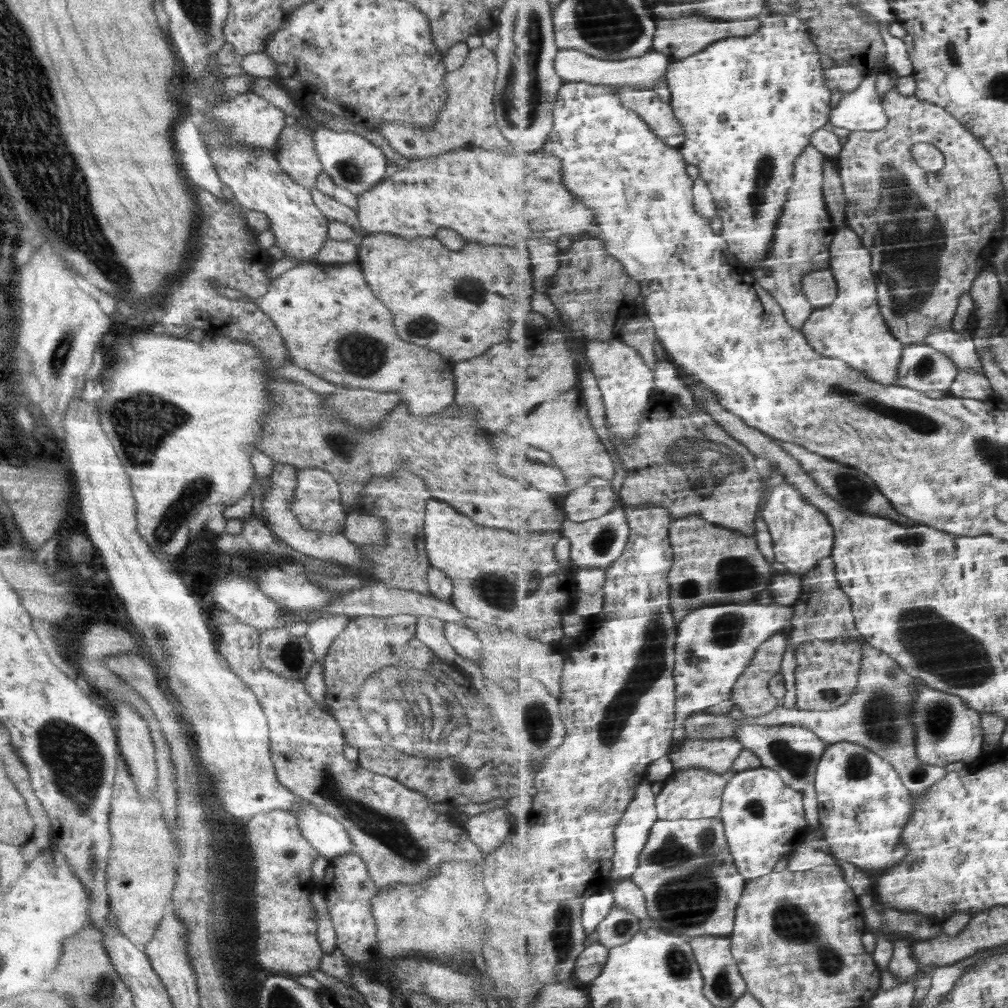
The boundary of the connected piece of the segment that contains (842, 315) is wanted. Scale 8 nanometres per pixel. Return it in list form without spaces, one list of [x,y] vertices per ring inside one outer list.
[[[849,225],[839,229],[833,244],[832,269],[837,276],[841,288],[837,301],[832,306],[816,309],[813,316],[801,330],[807,333],[809,343],[820,354],[832,358],[841,358],[856,369],[860,369],[875,381],[886,383],[887,386],[898,385],[902,360],[905,357],[906,345],[890,330],[889,323],[881,311],[877,277],[873,270],[873,251],[865,245],[862,235]]]

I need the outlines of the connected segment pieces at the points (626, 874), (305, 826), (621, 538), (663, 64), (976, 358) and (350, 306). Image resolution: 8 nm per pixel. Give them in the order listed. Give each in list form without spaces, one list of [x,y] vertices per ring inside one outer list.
[[[648,780],[638,786],[634,802],[626,810],[626,816],[617,829],[617,856],[614,857],[613,877],[620,880],[634,878],[642,862],[648,841],[653,834],[654,825],[660,820],[657,802],[658,795],[654,794],[654,786]]]
[[[302,800],[298,810],[294,812],[298,817],[298,827],[302,836],[319,852],[320,855],[330,858],[340,858],[353,853],[354,845],[350,835],[335,818],[322,814],[310,802]]]
[[[623,499],[618,502],[618,507],[610,514],[589,520],[588,522],[574,522],[570,520],[568,530],[564,530],[564,536],[571,540],[572,558],[577,568],[604,568],[608,570],[624,554],[630,540],[630,523],[628,513],[624,509]]]
[[[560,49],[556,57],[556,68],[566,81],[588,82],[596,85],[618,85],[642,89],[656,89],[656,83],[668,77],[670,55],[652,50],[644,56],[626,60],[606,60],[580,49]]]
[[[934,330],[925,340],[926,343],[950,355],[961,370],[974,370],[985,374],[985,362],[970,332],[959,333],[954,330]]]
[[[358,260],[348,264],[323,265],[304,262],[272,279],[266,294],[258,297],[257,304],[280,331],[289,362],[332,384],[396,393],[398,399],[408,405],[408,411],[419,418],[438,414],[455,402],[455,363],[428,347],[406,342],[397,335],[390,310],[368,286]]]

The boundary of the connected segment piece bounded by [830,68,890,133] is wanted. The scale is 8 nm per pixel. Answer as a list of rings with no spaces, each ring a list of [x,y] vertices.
[[[876,68],[870,76],[860,85],[858,90],[847,94],[842,102],[833,110],[830,118],[832,126],[841,127],[843,130],[850,130],[852,133],[858,130],[878,131],[886,129],[890,124],[890,115],[885,109],[885,99],[878,93],[877,82],[879,73],[884,71],[882,68]]]

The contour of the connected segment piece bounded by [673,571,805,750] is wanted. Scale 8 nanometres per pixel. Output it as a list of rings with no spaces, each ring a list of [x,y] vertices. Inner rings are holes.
[[[790,573],[776,574],[769,590],[776,599],[776,605],[760,602],[730,603],[706,606],[690,614],[678,625],[676,640],[676,705],[677,728],[674,731],[673,750],[684,747],[689,734],[686,720],[696,713],[712,709],[730,699],[734,688],[754,662],[761,647],[775,634],[791,628],[794,619],[794,604],[804,592],[804,575]]]

